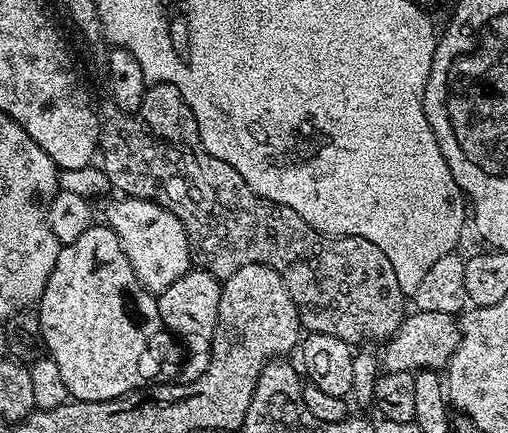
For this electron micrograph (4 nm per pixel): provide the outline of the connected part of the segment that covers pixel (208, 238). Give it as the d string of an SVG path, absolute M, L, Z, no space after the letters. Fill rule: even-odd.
M166 83L152 84L143 96L141 107L137 107L135 113L124 113L122 109L116 108L112 108L110 112L111 114L108 117L104 116L101 121L101 161L103 157L104 175L111 180L113 188L119 189L115 191L118 191L120 194L128 197L144 197L150 201L156 201L161 207L165 207L173 215L177 215L177 219L181 219L181 223L185 227L187 238L191 244L191 260L198 268L209 271L215 277L225 279L229 275L233 275L233 271L237 271L254 261L259 262L260 265L273 267L273 271L277 271L277 275L281 275L281 279L285 279L285 288L289 291L289 299L293 299L293 303L297 307L300 326L307 333L337 335L337 339L347 342L352 347L362 346L362 341L386 343L390 340L391 334L395 333L398 327L401 326L405 316L405 309L403 309L405 294L403 294L401 287L397 283L397 275L393 272L393 266L390 265L389 259L385 259L382 251L373 243L369 243L369 239L361 239L360 237L328 237L318 233L313 227L309 227L309 223L305 223L305 219L301 219L301 215L297 215L297 211L293 211L293 207L285 207L276 201L258 197L245 183L245 179L241 174L233 167L229 167L229 163L225 163L216 157L210 157L203 150L199 140L197 119L189 107L189 103L185 103L181 91L175 85Z

